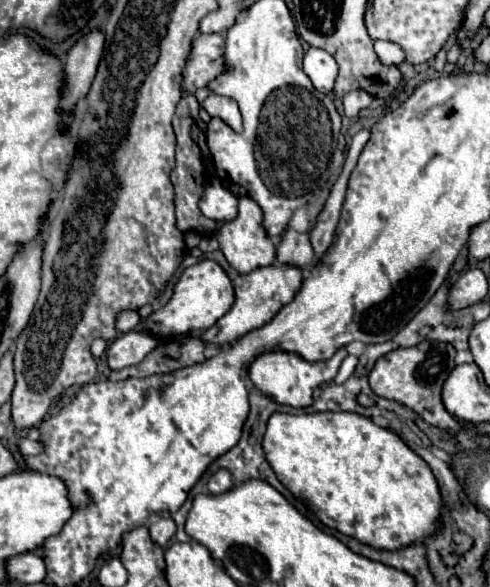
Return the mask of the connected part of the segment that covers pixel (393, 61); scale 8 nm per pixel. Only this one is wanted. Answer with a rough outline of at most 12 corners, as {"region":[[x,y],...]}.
{"region":[[376,40],[380,62],[398,66],[406,60],[404,50],[396,42]]}

